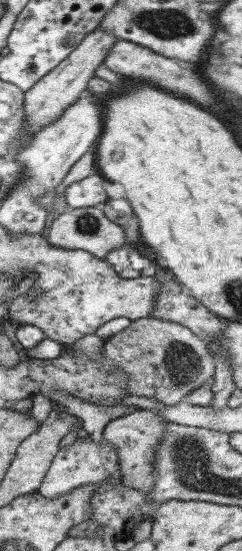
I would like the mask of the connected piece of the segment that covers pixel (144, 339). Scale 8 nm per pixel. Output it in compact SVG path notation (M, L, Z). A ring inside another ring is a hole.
M148 316L130 321L126 328L104 340L102 347L104 348L102 368L110 372L118 365L125 370L128 376L128 387L126 387L128 396L144 396L165 405L175 406L196 388L204 384L209 386L210 378L214 374L215 359L208 352L207 343L190 332L186 326L180 326L176 322L164 322Z

